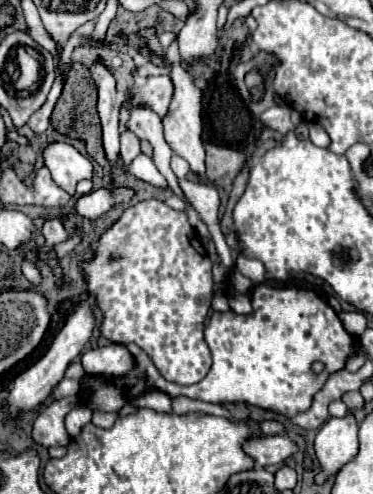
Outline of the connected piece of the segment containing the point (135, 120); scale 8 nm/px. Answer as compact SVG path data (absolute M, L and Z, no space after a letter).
M135 105L135 109L131 111L127 129L133 131L139 139L147 139L151 143L151 147L155 151L155 159L153 159L155 167L167 179L167 183L173 189L173 193L179 195L181 199L185 199L181 189L179 189L179 183L177 183L177 179L175 179L175 175L173 175L173 171L169 167L173 151L169 149L169 145L167 145L167 141L163 137L161 117L155 111L151 111L151 107L147 107L147 105Z

